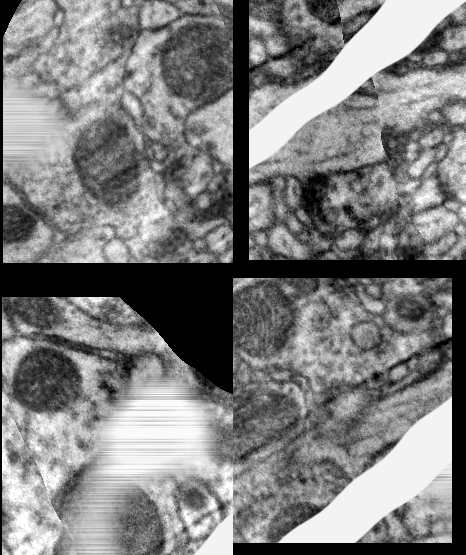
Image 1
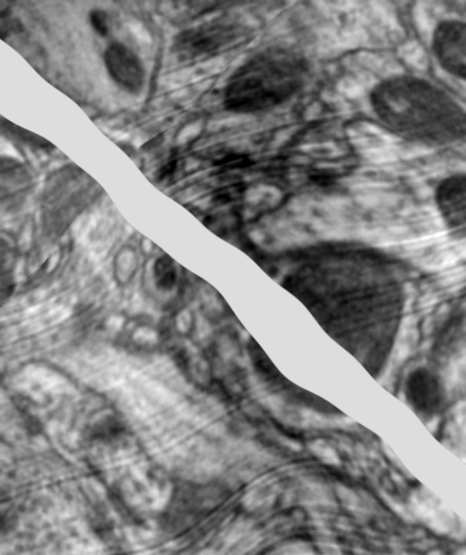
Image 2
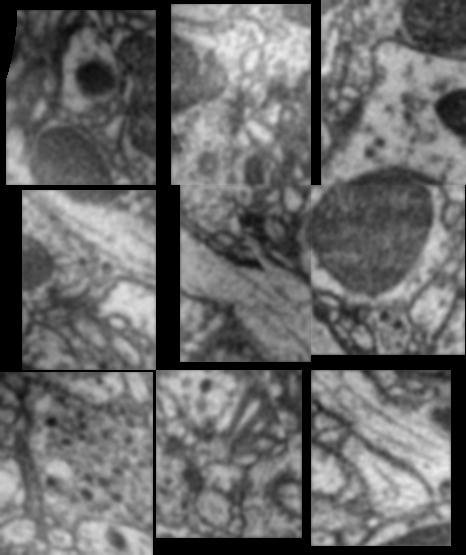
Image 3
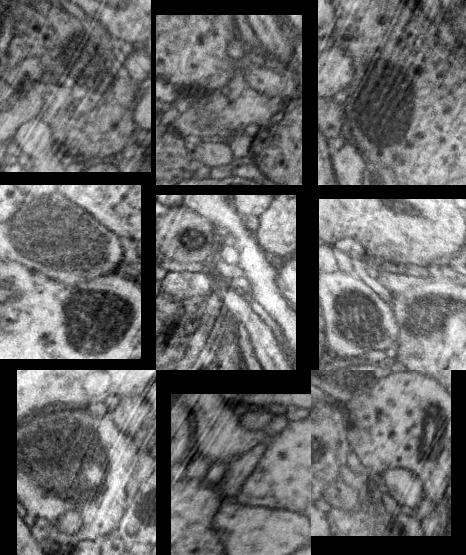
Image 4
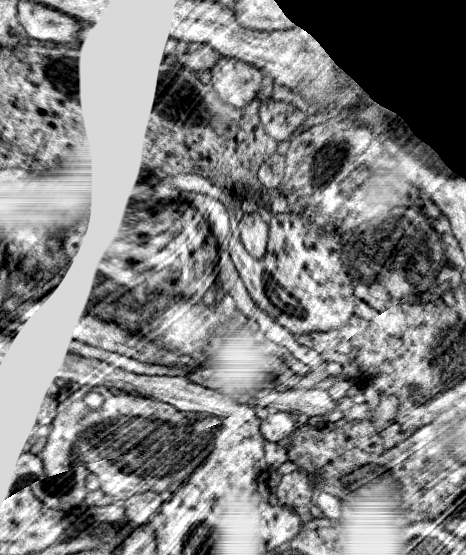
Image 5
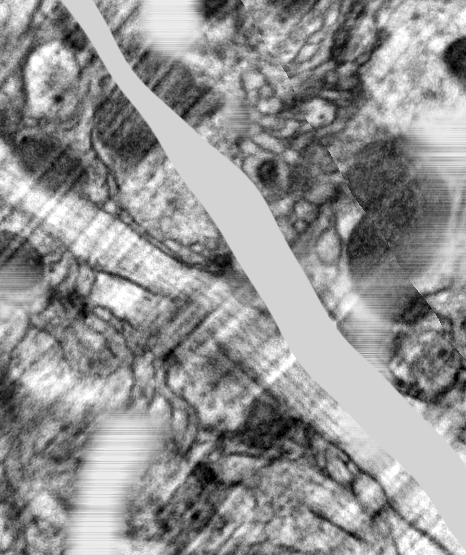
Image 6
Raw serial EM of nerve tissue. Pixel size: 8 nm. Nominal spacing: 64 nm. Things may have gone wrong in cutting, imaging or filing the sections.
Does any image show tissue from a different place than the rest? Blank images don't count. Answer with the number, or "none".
none

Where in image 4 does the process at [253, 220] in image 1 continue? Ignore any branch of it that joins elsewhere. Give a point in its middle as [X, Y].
[404, 485]

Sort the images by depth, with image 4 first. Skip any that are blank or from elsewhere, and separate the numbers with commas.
4, 5, 2, 1, 3, 6

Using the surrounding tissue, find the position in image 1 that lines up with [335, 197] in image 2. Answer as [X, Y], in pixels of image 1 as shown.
[19, 516]

